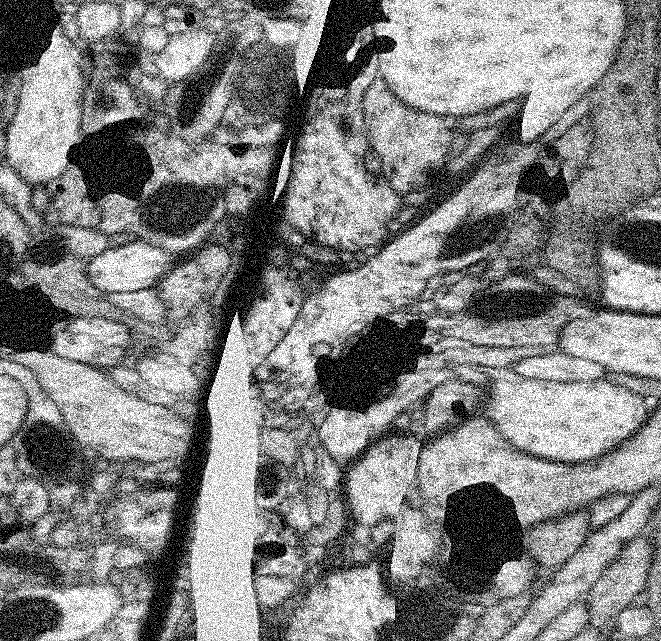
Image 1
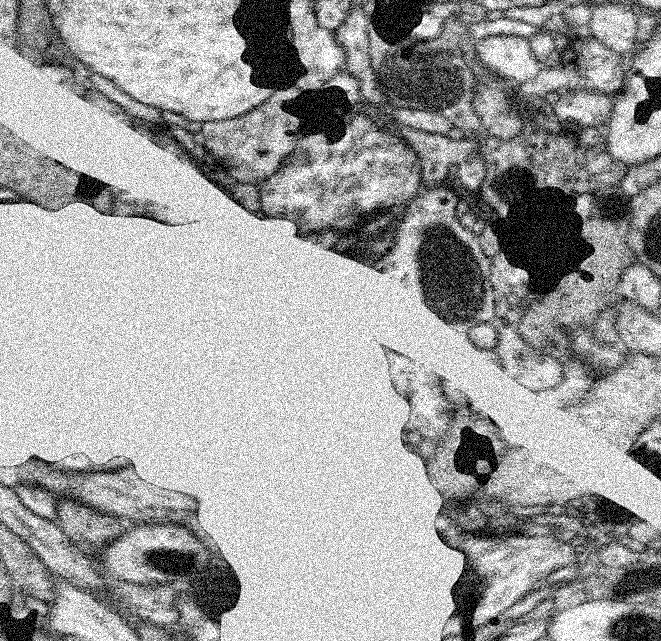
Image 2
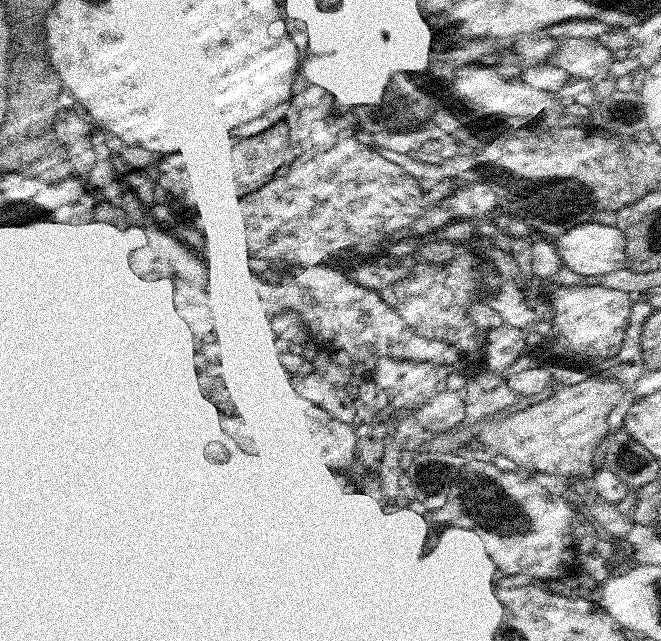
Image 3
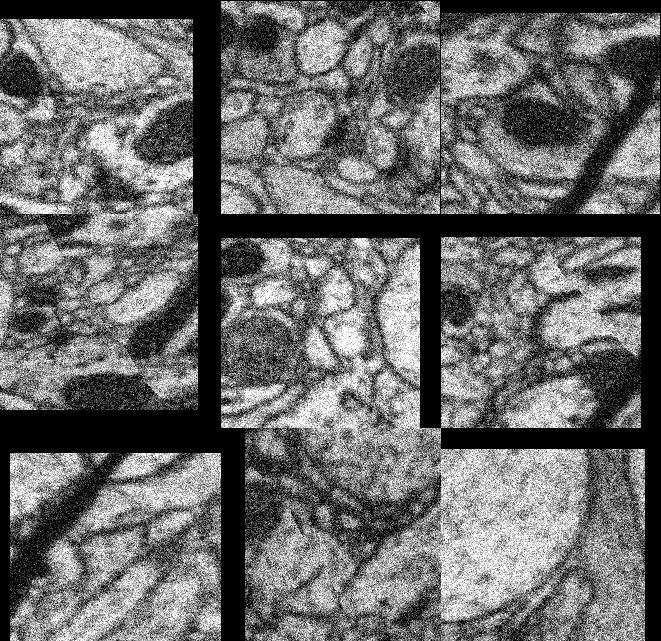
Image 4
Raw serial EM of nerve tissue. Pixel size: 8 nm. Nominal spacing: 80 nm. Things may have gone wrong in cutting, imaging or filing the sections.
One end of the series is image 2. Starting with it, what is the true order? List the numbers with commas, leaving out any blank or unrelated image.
2, 1, 4, 3

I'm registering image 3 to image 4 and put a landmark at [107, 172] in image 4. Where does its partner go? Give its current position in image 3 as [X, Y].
[559, 549]

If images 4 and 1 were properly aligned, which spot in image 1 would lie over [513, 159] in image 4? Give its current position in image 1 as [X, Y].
[471, 336]

